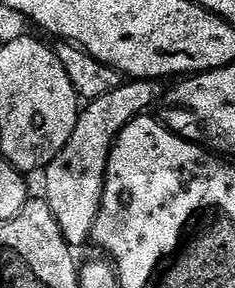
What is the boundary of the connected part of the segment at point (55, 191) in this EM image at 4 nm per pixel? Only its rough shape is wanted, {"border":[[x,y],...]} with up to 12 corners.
{"border":[[127,80],[79,111],[42,193],[68,246],[88,241],[111,146],[160,101]]}

